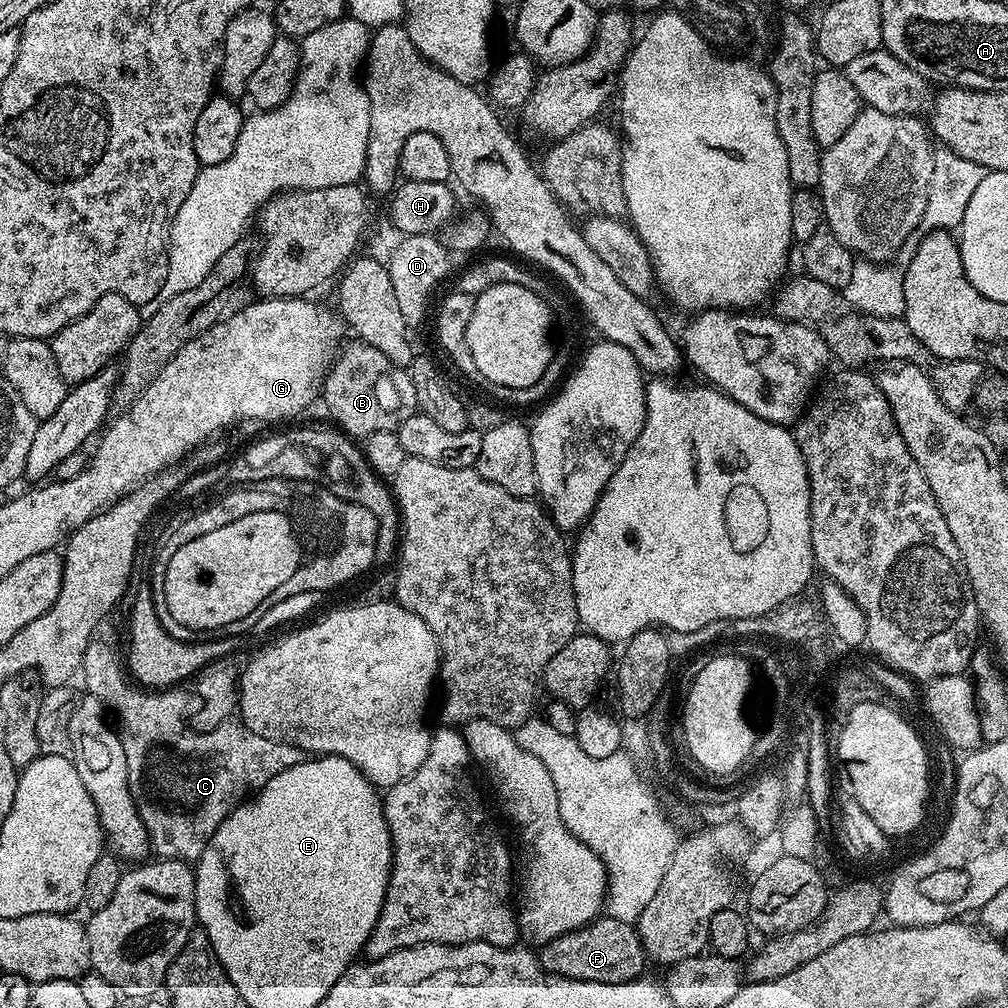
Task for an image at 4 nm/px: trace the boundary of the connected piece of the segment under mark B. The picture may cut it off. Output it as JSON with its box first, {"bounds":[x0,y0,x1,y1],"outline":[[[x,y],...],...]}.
{"bounds":[322,342,417,438],"outline":[[[363,342],[355,343],[345,343],[339,349],[324,379],[322,404],[324,400],[329,414],[337,420],[333,421],[349,437],[363,438],[378,430],[395,432],[417,407],[412,377],[403,367],[391,364],[382,350]]]}

